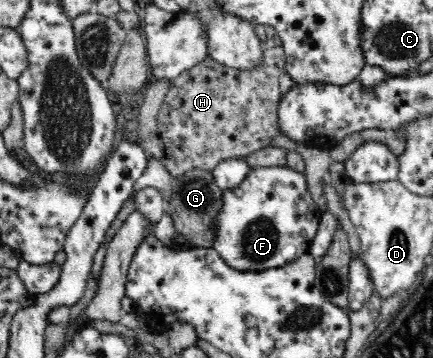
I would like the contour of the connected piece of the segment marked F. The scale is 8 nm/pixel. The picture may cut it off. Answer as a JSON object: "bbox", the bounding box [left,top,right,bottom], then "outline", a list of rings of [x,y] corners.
{"bbox":[210,166,321,272],"outline":[[[258,166],[252,168],[238,186],[223,192],[221,209],[214,222],[216,227],[214,244],[210,247],[218,252],[230,269],[259,272],[286,266],[287,263],[300,258],[302,254],[310,252],[321,213],[308,190],[305,173],[286,166]]]}

